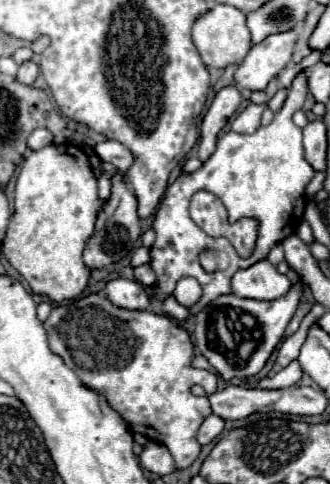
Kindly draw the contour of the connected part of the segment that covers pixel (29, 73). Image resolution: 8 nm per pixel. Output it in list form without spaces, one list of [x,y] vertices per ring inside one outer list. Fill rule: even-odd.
[[[32,60],[20,64],[20,70],[18,70],[18,82],[22,82],[22,84],[34,84],[36,76],[38,76],[38,66],[36,66]]]

